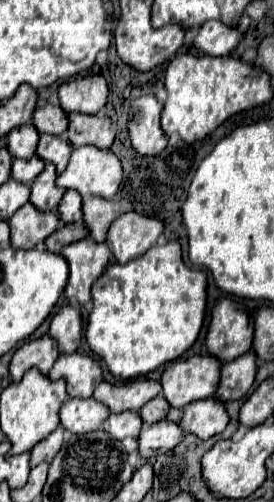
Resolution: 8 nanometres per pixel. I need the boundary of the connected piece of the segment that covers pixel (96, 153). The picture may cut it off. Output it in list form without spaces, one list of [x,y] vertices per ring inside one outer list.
[[[77,147],[69,159],[67,169],[57,177],[63,189],[77,189],[85,195],[101,195],[113,199],[123,181],[123,169],[117,155],[99,147]]]

